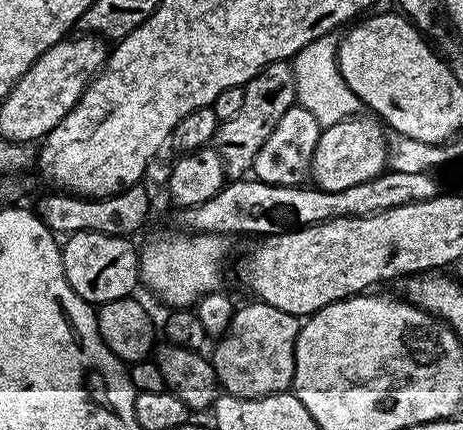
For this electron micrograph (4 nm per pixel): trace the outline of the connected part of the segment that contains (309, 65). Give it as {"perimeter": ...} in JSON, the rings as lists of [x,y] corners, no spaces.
{"perimeter":[[[334,33],[321,36],[296,54],[293,59],[295,68],[295,97],[298,105],[304,106],[317,119],[320,128],[332,126],[346,118],[356,117],[360,113],[359,97],[345,84],[337,64],[339,43]]]}

